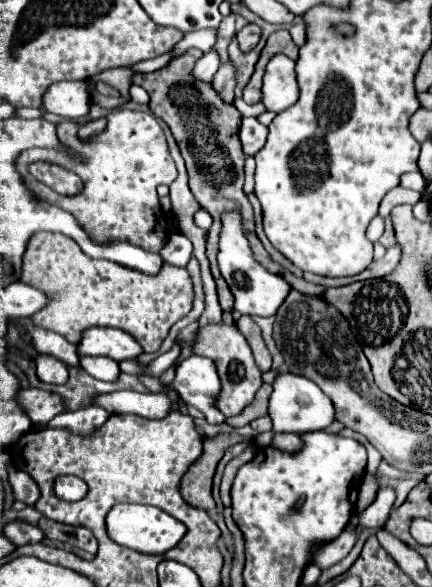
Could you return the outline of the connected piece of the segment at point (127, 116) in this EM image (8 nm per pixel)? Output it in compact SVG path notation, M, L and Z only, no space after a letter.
M128 108L112 110L106 116L106 122L108 122L106 132L102 132L90 142L82 142L76 136L78 122L64 120L62 124L56 126L56 134L58 140L70 150L70 154L60 150L32 148L20 154L20 158L16 160L16 168L22 174L28 188L40 194L38 192L40 184L34 182L32 174L28 172L28 166L34 160L48 160L52 164L62 164L72 172L76 160L78 168L86 174L82 178L84 192L76 196L62 196L58 198L56 204L66 212L72 212L74 218L98 240L108 242L110 238L120 238L136 246L142 246L144 250L160 252L160 248L164 246L164 238L168 236L168 224L158 204L156 186L160 184L170 186L178 176L174 160L168 152L166 136L156 118L140 110L128 110Z

